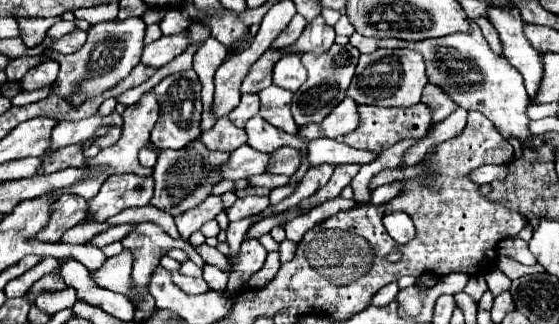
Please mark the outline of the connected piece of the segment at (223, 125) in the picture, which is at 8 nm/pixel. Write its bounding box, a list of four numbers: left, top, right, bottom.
[201,117,247,153]

